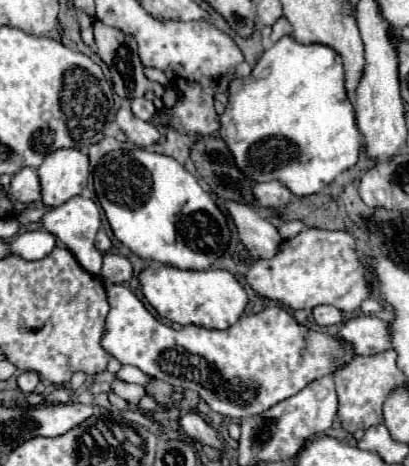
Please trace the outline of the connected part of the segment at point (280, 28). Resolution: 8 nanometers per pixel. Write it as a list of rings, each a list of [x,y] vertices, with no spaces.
[[[279,18],[275,24],[273,24],[273,34],[271,34],[271,40],[277,42],[281,36],[285,34],[291,34],[291,24],[287,22],[287,18]]]

